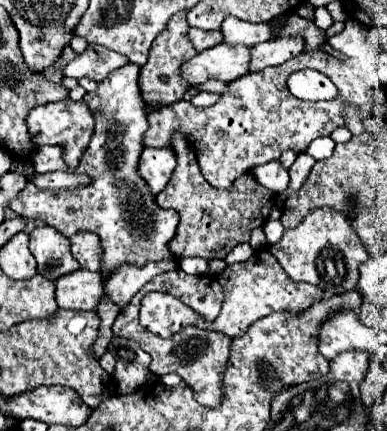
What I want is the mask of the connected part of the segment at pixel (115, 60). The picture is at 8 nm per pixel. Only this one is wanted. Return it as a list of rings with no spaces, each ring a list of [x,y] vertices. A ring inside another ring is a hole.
[[[88,45],[84,53],[76,55],[66,67],[64,67],[64,77],[80,79],[80,77],[90,77],[94,81],[102,81],[108,73],[118,69],[120,65],[126,65],[128,57],[122,53],[110,51],[102,45]]]

